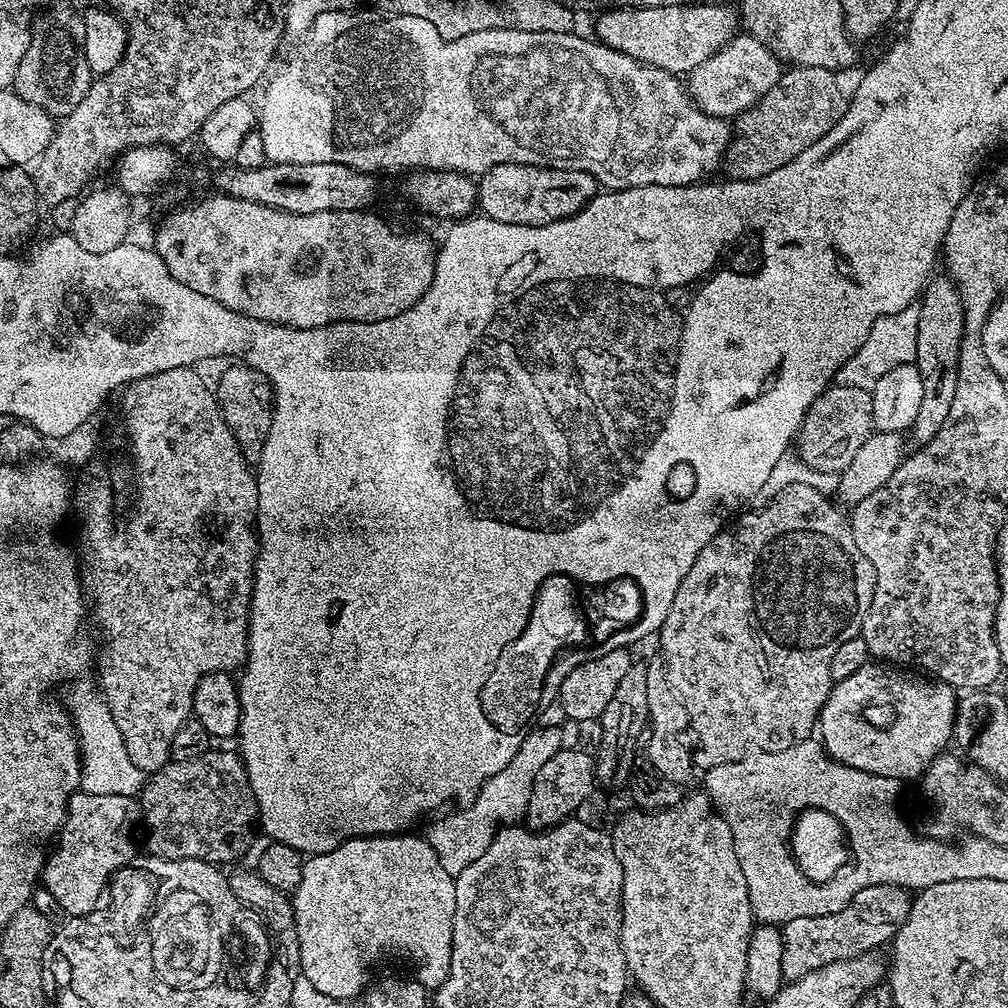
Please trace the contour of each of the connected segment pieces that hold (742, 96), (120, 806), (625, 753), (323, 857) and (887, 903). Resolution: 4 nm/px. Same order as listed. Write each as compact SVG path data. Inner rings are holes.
M740 34L726 48L719 51L718 54L711 55L706 62L689 73L686 86L693 103L698 105L707 116L730 120L760 101L780 81L781 75L781 61L772 52L766 50L753 36Z
M76 791L64 813L64 825L60 827L58 839L44 861L42 888L52 895L52 900L65 913L65 917L91 917L101 907L100 899L105 899L112 883L112 877L120 868L129 867L136 856L136 831L142 828L140 802L136 796L118 796L108 794L90 794Z
M634 662L630 670L626 670L626 675L618 685L618 690L614 690L614 698L610 698L606 710L602 710L598 727L600 727L600 745L597 746L596 752L594 751L597 785L604 790L620 788L623 784L625 787L637 767L636 740L645 739L648 727L646 670L643 663Z
M393 834L390 836L359 836L357 840L347 840L338 845L334 850L313 855L304 860L301 884L291 897L294 918L296 919L296 933L300 943L300 970L303 979L310 982L310 986L315 986L322 990L330 998L339 1000L355 1001L356 995L363 993L369 987L368 971L372 968L372 963L380 956L383 948L396 948L396 952L404 960L413 960L416 963L415 979L419 980L425 988L435 990L446 982L450 974L450 960L452 958L452 943L454 942L454 890L456 881L453 876L446 874L439 865L438 855L430 846L430 842L423 835L412 836L413 834Z
M875 884L854 894L854 898L838 914L826 914L818 918L794 918L783 925L784 949L782 970L785 981L797 980L810 970L830 966L830 962L842 962L846 958L860 956L863 952L883 949L896 939L902 922L906 922L912 906L909 889L893 884Z

